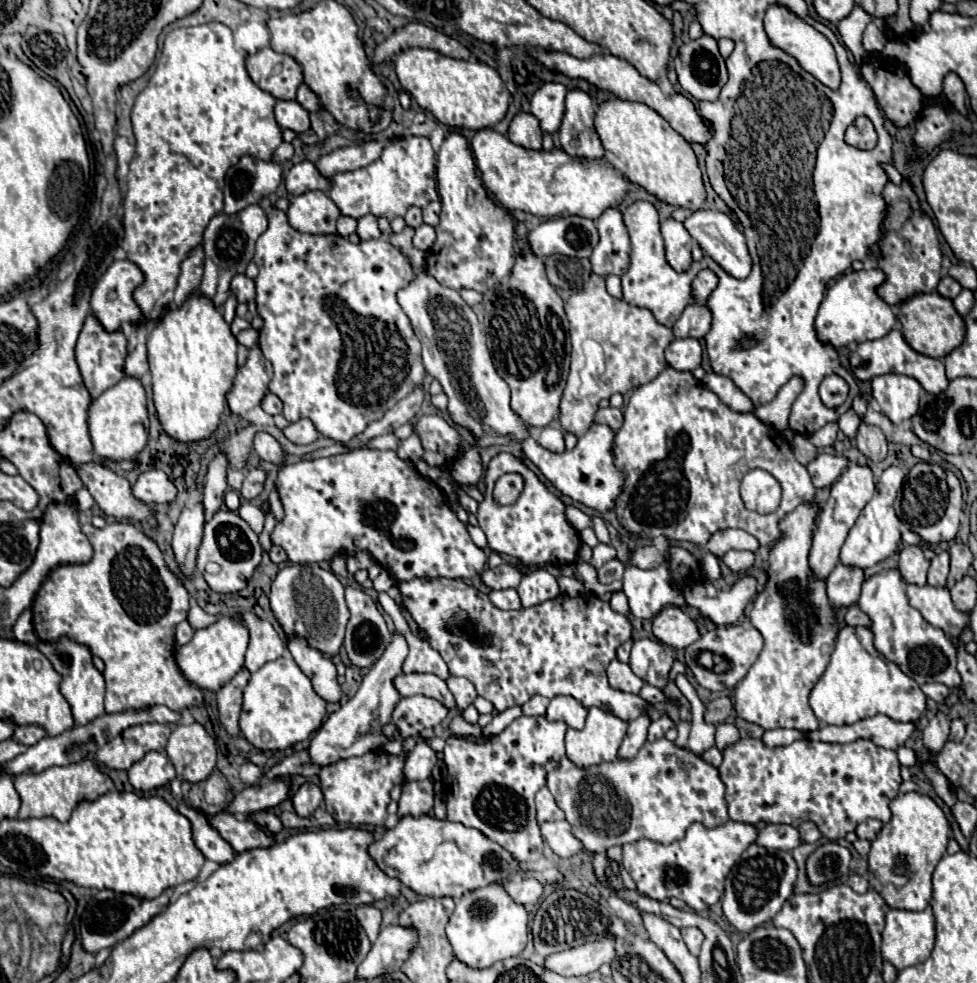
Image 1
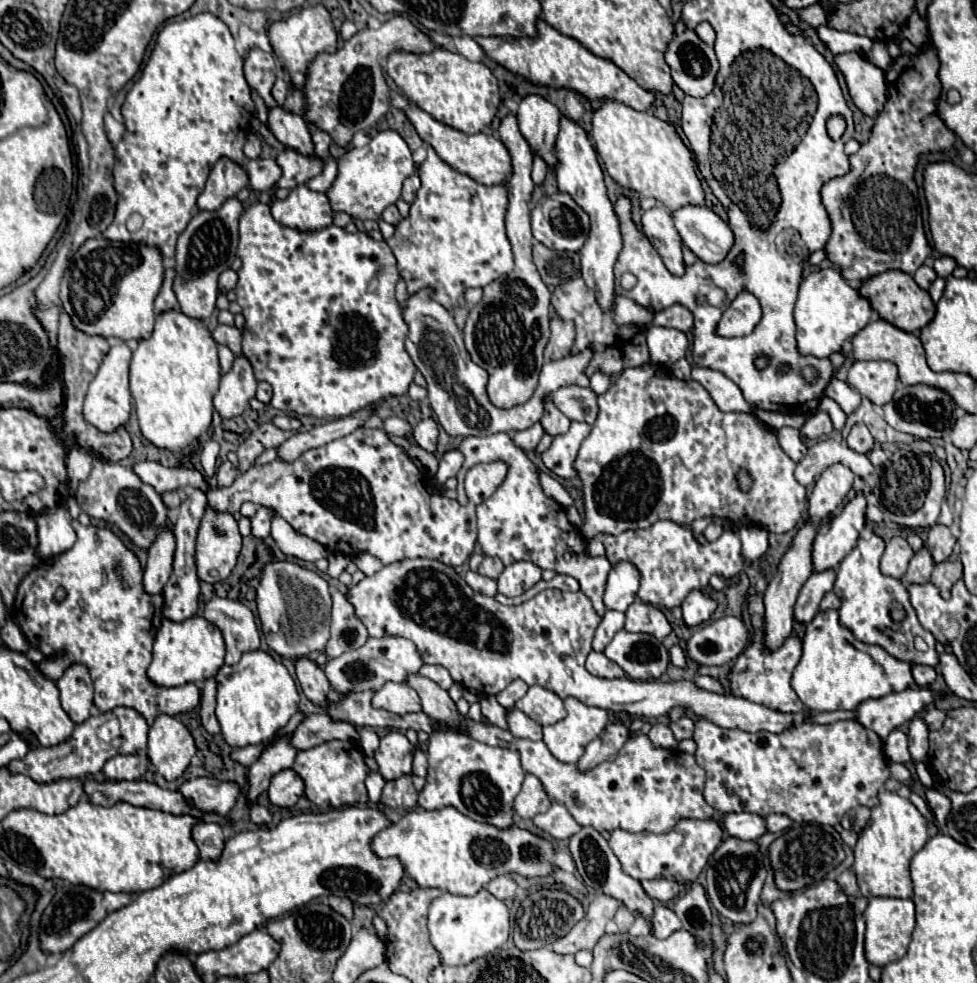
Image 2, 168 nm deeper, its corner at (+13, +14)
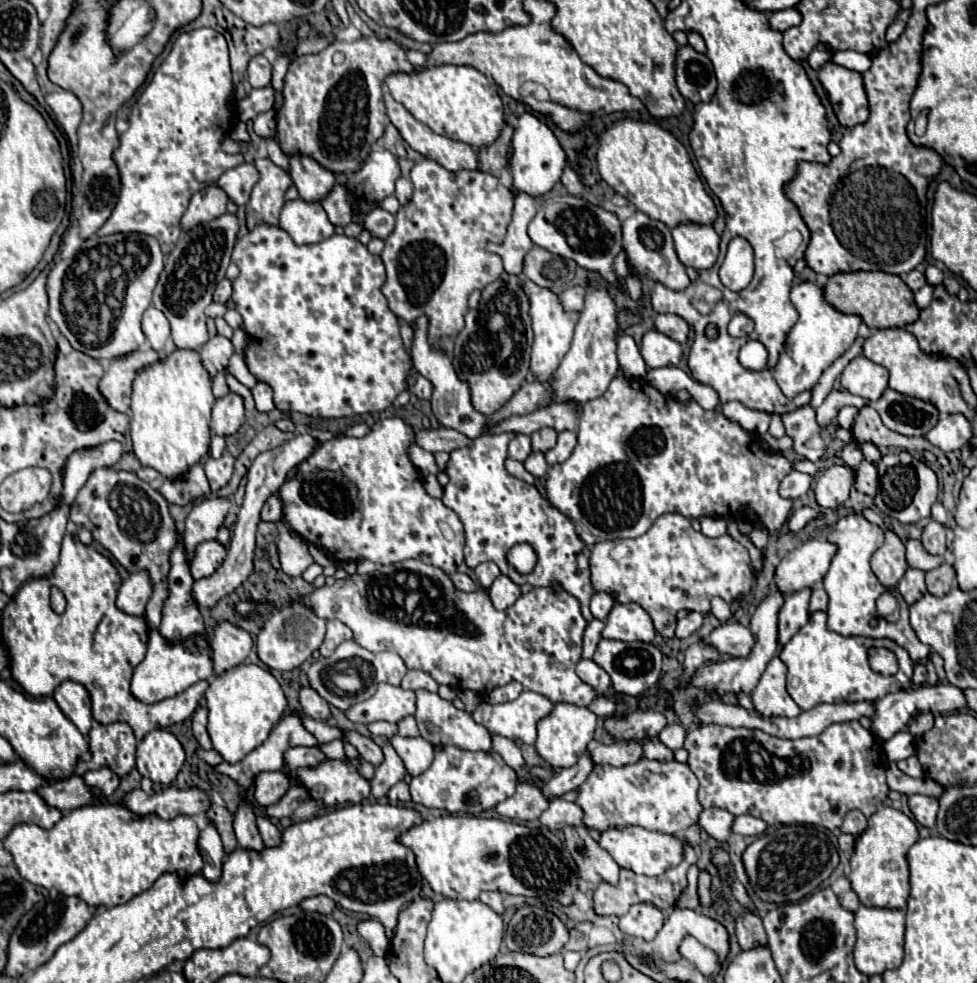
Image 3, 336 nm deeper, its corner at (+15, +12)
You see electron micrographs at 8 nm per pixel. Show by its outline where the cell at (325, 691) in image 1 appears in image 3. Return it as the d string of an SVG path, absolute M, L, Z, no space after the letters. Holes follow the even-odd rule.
M305 688L299 692L299 702L301 702L301 708L307 716L311 716L313 720L319 720L319 722L327 722L331 718L331 710L329 710L329 704L317 694L313 692L313 688Z

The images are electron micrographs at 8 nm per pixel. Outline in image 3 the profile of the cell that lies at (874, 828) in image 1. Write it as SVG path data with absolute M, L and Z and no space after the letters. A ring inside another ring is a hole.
M857 810L849 812L849 814L845 816L843 824L841 824L841 832L851 834L851 836L859 836L865 828L867 828L867 818L865 818L861 812L857 812Z

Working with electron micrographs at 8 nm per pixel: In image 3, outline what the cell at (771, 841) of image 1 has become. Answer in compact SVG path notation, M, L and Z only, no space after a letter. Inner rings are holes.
M707 808L699 814L699 826L717 842L725 842L729 838L729 824L733 824L733 816L723 808Z

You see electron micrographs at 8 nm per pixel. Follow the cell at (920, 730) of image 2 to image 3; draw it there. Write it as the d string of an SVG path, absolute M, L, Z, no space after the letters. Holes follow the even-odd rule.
M915 756L897 762L897 766L899 766L899 770L901 770L903 774L907 774L907 776L911 776L911 778L921 778L921 776L923 776L923 768L921 768L921 764L919 764L919 760L917 760Z

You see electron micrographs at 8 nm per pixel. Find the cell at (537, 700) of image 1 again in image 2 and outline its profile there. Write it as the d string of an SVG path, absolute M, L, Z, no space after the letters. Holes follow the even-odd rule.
M515 680L515 682L511 682L503 692L497 694L497 702L499 702L503 708L511 708L519 698L525 696L527 690L529 690L529 686L527 686L523 680Z

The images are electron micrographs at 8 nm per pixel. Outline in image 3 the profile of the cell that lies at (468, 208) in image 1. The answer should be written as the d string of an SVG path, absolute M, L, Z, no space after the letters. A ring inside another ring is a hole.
M429 158L413 166L411 182L415 188L413 198L395 214L395 230L385 240L385 248L381 252L381 260L387 270L387 282L381 292L385 294L391 312L399 320L409 322L413 328L419 316L427 316L427 338L429 344L435 344L435 340L443 336L457 336L461 332L463 318L469 310L469 294L477 288L485 288L489 282L497 280L497 276L503 274L501 256L489 254L487 248L489 244L501 244L501 240L505 238L505 224L509 224L509 216L513 212L513 194L489 172L449 172Z

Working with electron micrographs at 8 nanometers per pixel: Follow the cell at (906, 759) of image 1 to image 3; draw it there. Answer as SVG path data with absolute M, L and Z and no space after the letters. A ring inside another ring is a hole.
M897 732L893 738L885 742L885 754L889 760L905 760L911 754L915 754L915 738L909 732Z

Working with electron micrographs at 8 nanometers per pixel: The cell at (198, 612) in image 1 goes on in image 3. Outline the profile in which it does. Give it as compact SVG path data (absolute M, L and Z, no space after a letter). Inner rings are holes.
M223 622L215 628L215 634L211 638L211 650L213 650L213 666L215 672L227 672L249 656L253 646L251 636L241 630L239 626L233 626L229 622Z

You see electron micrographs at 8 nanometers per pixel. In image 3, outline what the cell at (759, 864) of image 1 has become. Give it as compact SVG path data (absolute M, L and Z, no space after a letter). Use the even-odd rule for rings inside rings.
M741 914L735 922L737 922L737 940L743 950L767 944L763 922L757 914Z

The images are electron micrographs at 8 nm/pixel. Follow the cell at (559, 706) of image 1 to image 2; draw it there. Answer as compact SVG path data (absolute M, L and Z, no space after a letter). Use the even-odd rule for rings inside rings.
M531 686L529 692L515 704L515 708L523 710L527 716L531 716L533 720L537 720L543 726L555 724L555 722L563 720L567 714L563 700L555 692L551 692L543 686Z

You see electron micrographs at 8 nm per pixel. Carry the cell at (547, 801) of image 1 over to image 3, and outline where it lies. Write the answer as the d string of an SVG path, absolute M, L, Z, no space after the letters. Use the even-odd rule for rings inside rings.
M517 784L515 794L509 800L497 804L495 810L501 816L513 818L513 820L537 820L547 806L549 802L545 800L545 796L541 796L541 790L537 786Z

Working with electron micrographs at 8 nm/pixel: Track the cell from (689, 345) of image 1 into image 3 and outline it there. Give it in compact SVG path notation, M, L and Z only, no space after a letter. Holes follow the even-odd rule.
M649 330L641 342L641 356L649 368L677 366L683 356L683 348L669 336L657 330Z

